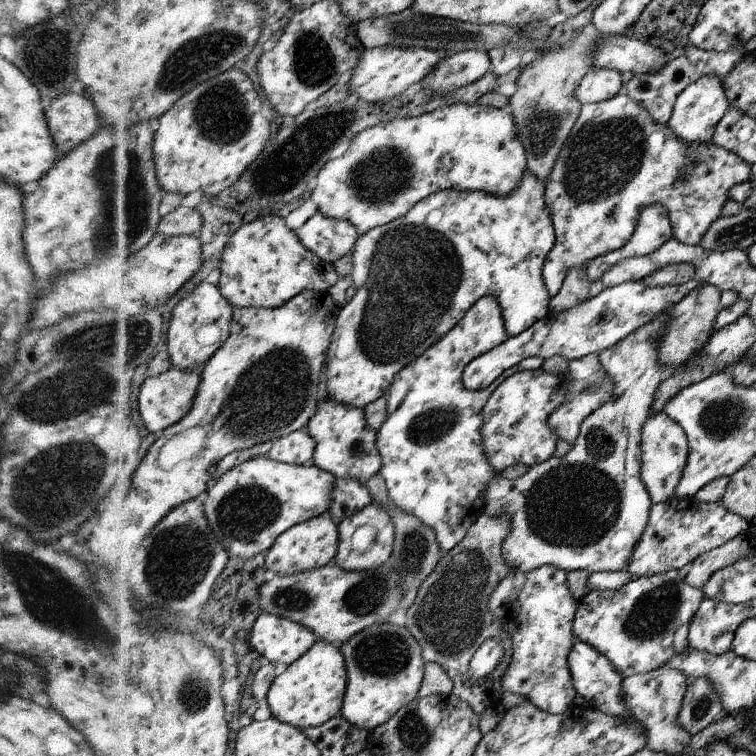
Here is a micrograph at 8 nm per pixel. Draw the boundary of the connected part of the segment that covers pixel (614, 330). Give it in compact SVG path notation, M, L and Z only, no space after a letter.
M695 279L679 286L648 286L641 280L630 280L617 286L605 287L596 296L575 306L570 311L562 311L535 322L530 329L516 336L509 336L502 344L487 353L481 354L467 364L463 373L463 382L472 391L480 391L492 383L500 381L504 372L530 357L552 358L556 354L568 362L586 357L590 353L599 353L618 344L628 334L634 333L640 326L654 322L670 306L683 301L692 290L699 287Z

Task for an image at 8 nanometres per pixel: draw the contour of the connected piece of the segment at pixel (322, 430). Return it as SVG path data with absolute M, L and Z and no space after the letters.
M326 395L317 415L307 428L319 442L315 463L340 479L354 477L366 483L383 468L383 457L378 447L378 432L367 423L363 408L336 403L331 396Z

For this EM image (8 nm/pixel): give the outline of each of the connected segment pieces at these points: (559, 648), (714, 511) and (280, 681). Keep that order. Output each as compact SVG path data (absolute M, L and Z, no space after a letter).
M552 565L524 572L512 569L490 598L489 610L510 631L511 663L501 678L502 693L522 695L553 715L568 712L578 702L568 657L574 649L578 598L569 589L567 571Z
M673 497L667 502L653 504L647 530L635 546L630 564L624 570L630 573L634 581L639 577L660 576L670 570L681 570L702 554L726 544L749 529L748 520L730 512L721 501L708 503L696 501L694 497Z
M319 640L298 662L284 667L269 692L269 706L282 722L312 730L343 712L349 687L347 658L341 645Z

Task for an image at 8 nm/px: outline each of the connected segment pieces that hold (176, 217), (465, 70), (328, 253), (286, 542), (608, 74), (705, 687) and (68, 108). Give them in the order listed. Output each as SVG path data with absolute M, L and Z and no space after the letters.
M186 206L174 210L172 214L163 216L160 222L159 234L172 237L183 235L200 235L204 227L202 212L197 208L186 208Z
M465 50L454 56L445 57L442 62L428 74L426 90L432 92L452 92L472 82L480 81L491 71L490 55L484 51Z
M322 212L316 213L296 232L310 250L315 251L326 263L331 263L332 265L353 253L362 236L359 228L354 223L348 220L328 217Z
M326 513L321 517L303 522L287 530L272 546L266 557L266 566L280 574L295 575L324 568L334 562L339 553L340 527L335 518Z
M592 67L575 91L581 105L608 101L622 93L625 75L619 71Z
M700 676L688 682L688 691L679 714L679 724L684 726L684 730L694 736L723 712L722 700L708 678Z
M63 94L52 101L45 112L58 160L72 152L80 142L96 134L98 116L90 100L82 94Z

